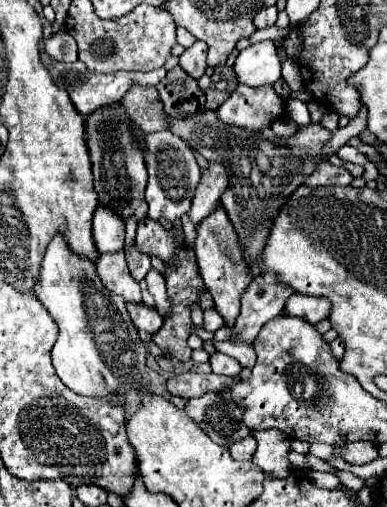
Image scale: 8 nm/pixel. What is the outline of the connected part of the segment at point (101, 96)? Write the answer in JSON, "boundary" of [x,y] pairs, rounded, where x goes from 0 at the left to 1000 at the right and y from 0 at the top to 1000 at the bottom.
{"boundary":[[[142,122],[142,126],[121,126],[132,134],[132,146],[142,154],[142,162],[152,170],[163,170],[178,189],[183,189],[183,201],[194,205],[194,213],[214,225],[217,237],[235,221],[245,221],[251,213],[261,209],[276,209],[276,205],[307,205],[313,193],[328,185],[328,178],[349,166],[359,170],[406,170],[411,158],[421,158],[421,150],[432,146],[426,134],[406,134],[406,138],[390,138],[390,142],[287,142],[287,146],[240,146],[220,134],[214,122],[189,122],[189,126],[173,126],[173,122]]]}

